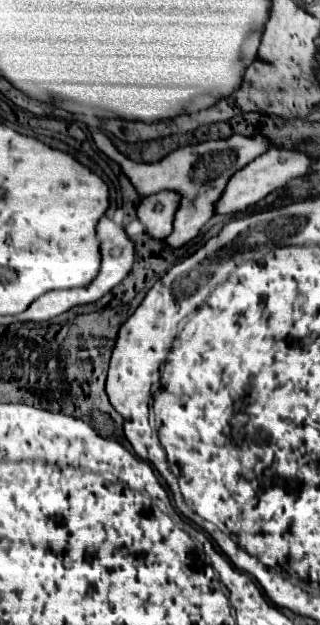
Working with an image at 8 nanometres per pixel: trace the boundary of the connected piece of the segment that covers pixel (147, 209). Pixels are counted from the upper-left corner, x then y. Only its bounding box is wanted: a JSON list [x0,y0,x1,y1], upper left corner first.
[138,191,180,239]

